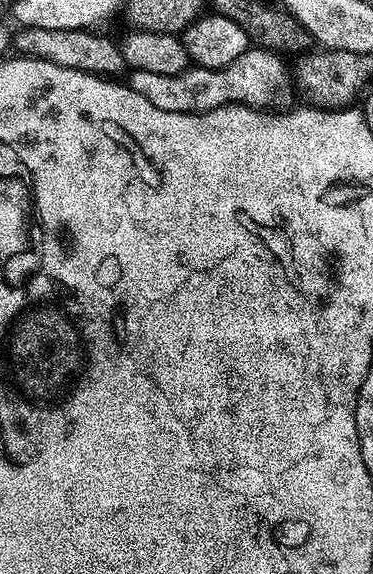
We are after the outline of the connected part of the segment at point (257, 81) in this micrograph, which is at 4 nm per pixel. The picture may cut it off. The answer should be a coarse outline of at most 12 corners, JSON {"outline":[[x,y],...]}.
{"outline":[[249,48],[220,70],[131,70],[125,82],[161,112],[292,105],[293,76]]}

